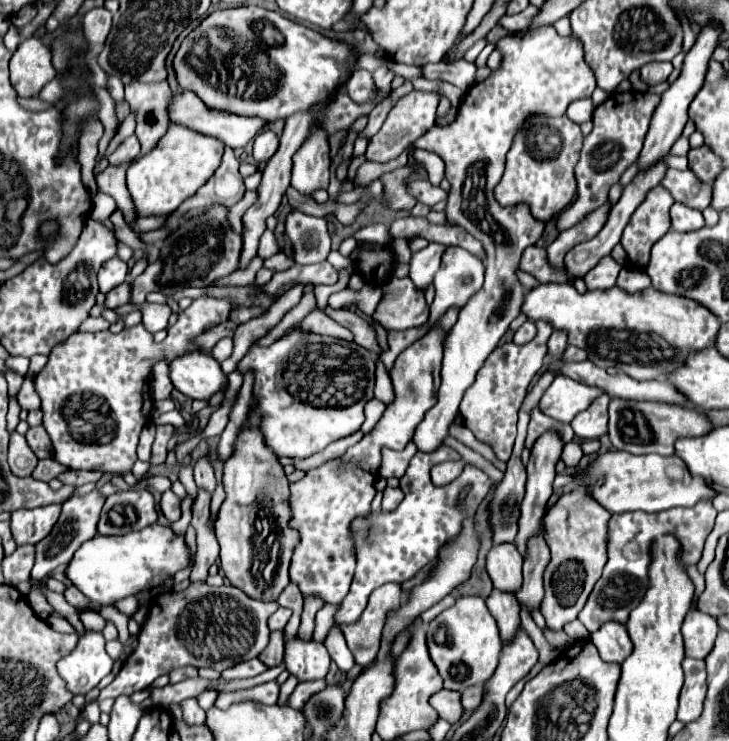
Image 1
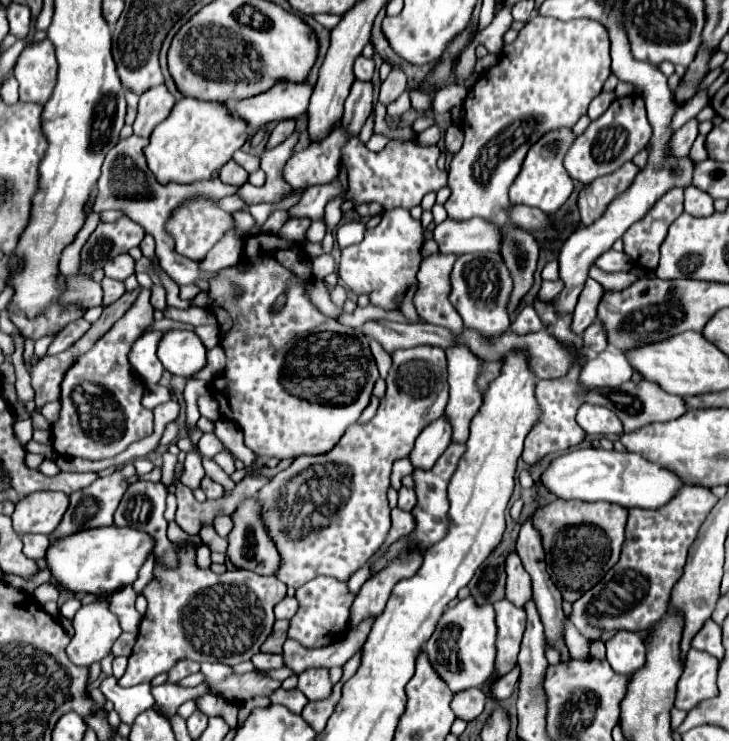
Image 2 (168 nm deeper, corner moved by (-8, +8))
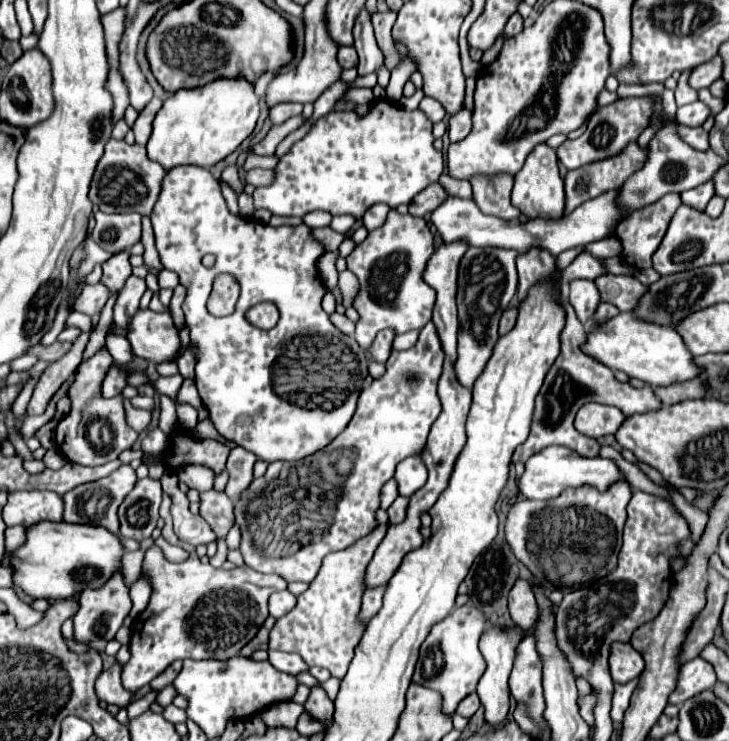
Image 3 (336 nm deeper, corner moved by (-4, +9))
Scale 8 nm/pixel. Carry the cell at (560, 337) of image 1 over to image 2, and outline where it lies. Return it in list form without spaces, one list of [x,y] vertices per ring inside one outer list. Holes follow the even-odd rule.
[[[586,279],[586,285],[578,298],[572,315],[572,333],[582,335],[582,331],[595,320],[597,315],[598,299],[602,297],[602,285],[594,279]]]

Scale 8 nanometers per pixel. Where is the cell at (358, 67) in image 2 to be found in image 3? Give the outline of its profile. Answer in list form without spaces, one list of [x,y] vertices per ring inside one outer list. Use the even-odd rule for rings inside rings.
[[[338,46],[338,64],[342,68],[352,68],[358,64],[358,54],[354,46]]]

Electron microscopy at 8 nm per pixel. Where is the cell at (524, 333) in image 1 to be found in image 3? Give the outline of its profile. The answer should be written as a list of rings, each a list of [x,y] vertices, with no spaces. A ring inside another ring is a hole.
[[[506,308],[502,312],[502,318],[500,318],[500,336],[504,336],[506,332],[510,332],[514,328],[516,316],[518,316],[518,310],[516,308]]]

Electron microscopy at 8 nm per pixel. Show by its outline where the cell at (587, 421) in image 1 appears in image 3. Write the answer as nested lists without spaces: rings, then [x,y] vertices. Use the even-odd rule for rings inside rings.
[[[584,404],[574,420],[574,426],[580,434],[590,438],[600,438],[606,434],[616,434],[620,424],[624,422],[624,414],[616,406],[606,404]]]

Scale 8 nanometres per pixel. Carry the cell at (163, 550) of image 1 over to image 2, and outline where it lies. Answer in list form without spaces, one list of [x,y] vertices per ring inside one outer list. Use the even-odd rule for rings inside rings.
[[[98,527],[58,539],[46,553],[54,579],[74,593],[114,593],[138,579],[138,571],[154,551],[154,537],[134,527]]]

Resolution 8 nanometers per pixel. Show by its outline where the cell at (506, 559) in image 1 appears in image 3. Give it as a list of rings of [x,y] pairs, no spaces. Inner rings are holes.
[[[518,580],[508,598],[510,616],[522,630],[530,630],[538,620],[538,602],[528,582]]]

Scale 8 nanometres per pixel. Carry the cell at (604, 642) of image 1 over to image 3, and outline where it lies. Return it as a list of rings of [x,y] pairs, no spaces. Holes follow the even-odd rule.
[[[614,642],[610,648],[610,672],[614,682],[626,684],[634,678],[638,678],[644,670],[642,656],[628,644],[628,642]]]

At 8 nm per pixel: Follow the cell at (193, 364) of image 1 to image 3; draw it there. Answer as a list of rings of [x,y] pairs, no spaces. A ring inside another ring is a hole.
[[[140,308],[126,326],[126,338],[138,358],[160,364],[174,358],[180,338],[168,312]]]

